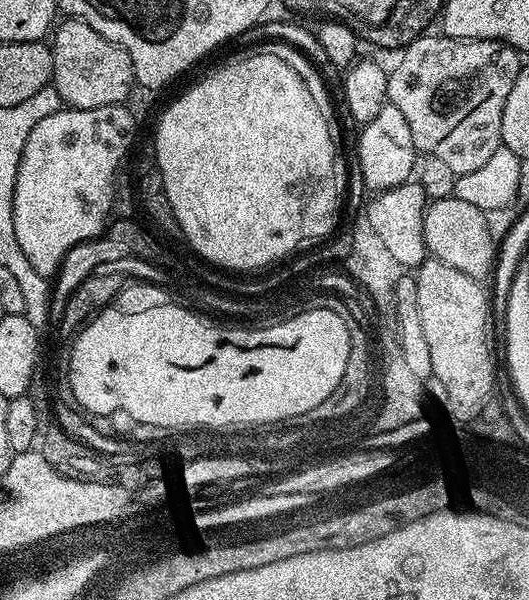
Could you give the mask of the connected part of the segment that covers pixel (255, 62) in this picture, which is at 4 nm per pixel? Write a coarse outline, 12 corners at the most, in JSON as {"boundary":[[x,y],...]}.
{"boundary":[[245,56],[166,107],[187,244],[276,265],[343,196],[314,61]]}

